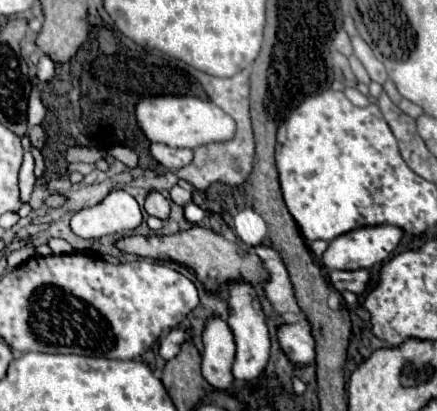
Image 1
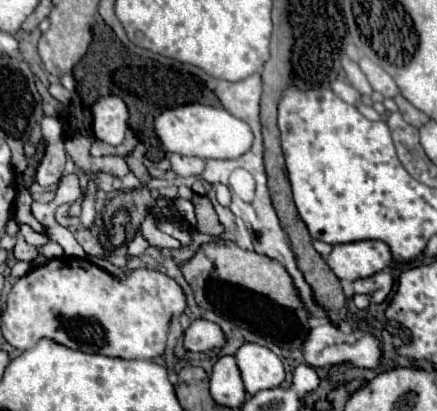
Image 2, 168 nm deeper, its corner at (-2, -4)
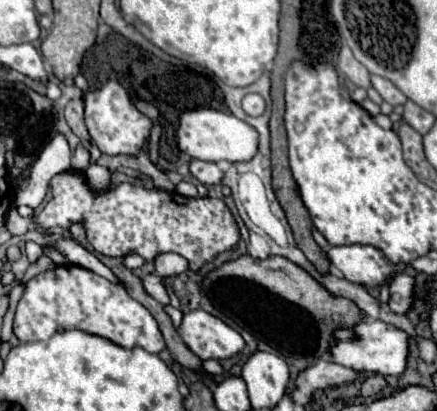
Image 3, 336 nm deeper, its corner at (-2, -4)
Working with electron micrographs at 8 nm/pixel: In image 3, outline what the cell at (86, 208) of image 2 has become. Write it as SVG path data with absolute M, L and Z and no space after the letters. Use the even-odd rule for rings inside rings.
M90 165L90 167L84 171L84 175L86 175L88 185L90 185L94 191L98 191L98 193L106 191L108 185L110 185L110 171L108 171L106 167L102 167L102 165Z

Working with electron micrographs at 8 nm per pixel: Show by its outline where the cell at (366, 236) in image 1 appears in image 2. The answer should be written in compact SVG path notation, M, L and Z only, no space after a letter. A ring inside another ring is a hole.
M354 241L334 245L326 263L338 279L364 279L392 263L392 253L382 241Z

